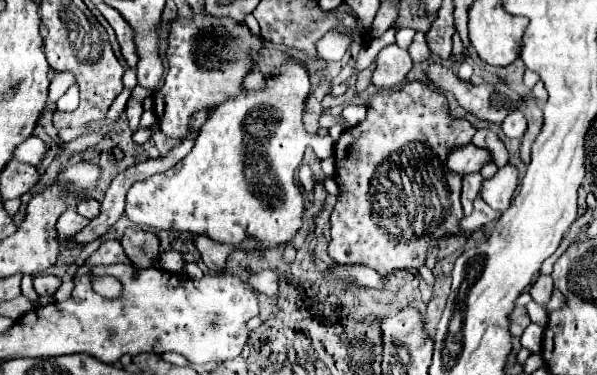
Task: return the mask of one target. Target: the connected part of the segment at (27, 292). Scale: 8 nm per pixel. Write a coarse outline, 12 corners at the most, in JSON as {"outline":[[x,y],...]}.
{"outline":[[22,277],[22,295],[38,307],[40,295],[32,287],[32,277]]}

